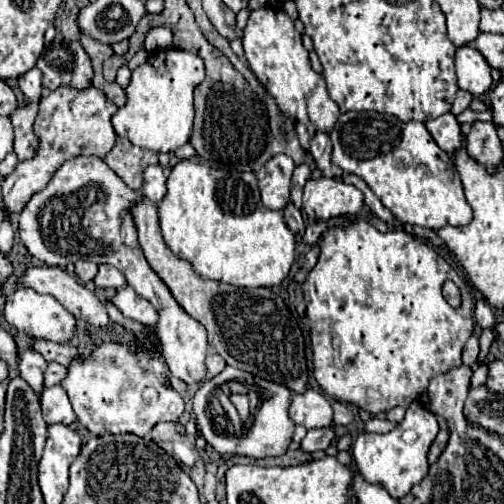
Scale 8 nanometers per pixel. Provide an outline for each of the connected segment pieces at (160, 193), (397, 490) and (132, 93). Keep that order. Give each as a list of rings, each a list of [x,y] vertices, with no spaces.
[[[151,165],[145,169],[143,173],[143,187],[141,187],[141,195],[147,197],[151,203],[159,203],[167,193],[165,187],[165,175],[163,169],[159,165]]]
[[[413,401],[405,413],[405,419],[393,431],[385,435],[361,433],[353,443],[351,453],[365,481],[371,481],[373,485],[383,485],[383,489],[387,489],[391,497],[401,499],[411,491],[413,485],[417,485],[427,475],[429,471],[427,451],[437,431],[439,431],[439,425],[435,415],[421,401]]]
[[[165,49],[157,51],[145,65],[137,67],[133,71],[131,83],[125,89],[127,91],[127,105],[121,107],[113,115],[113,127],[119,137],[127,137],[133,145],[151,149],[155,153],[171,153],[177,147],[185,145],[189,141],[189,135],[193,131],[193,89],[205,79],[205,65],[201,57],[181,51],[181,49]]]

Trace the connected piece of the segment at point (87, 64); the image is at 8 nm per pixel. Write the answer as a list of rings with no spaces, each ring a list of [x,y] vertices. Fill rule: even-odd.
[[[53,41],[43,49],[37,67],[43,73],[43,87],[51,91],[57,87],[87,89],[93,79],[91,59],[87,57],[79,41]]]

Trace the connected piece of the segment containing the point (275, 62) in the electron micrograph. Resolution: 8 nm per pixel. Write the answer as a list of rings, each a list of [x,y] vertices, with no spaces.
[[[263,5],[249,13],[249,21],[243,29],[243,49],[249,69],[265,87],[265,91],[275,99],[281,115],[301,121],[311,137],[317,131],[331,133],[341,111],[329,97],[325,79],[311,69],[309,53],[301,43],[301,35],[295,31],[293,21],[281,7]]]

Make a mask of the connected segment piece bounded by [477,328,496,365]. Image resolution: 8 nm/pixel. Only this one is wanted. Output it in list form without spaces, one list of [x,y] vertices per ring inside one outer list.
[[[492,328],[484,329],[479,337],[479,345],[480,345],[480,352],[477,358],[477,363],[479,365],[483,364],[485,358],[489,352],[489,347],[491,346],[493,340],[496,337],[495,330]]]

